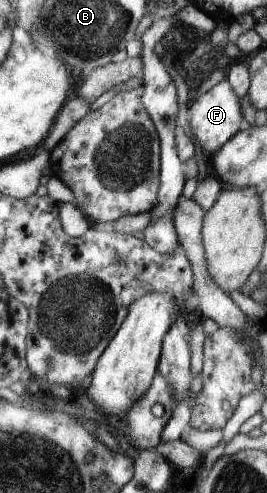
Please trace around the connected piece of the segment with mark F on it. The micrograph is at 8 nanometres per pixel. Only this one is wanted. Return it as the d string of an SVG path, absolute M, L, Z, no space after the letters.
M225 78L189 103L189 126L206 157L215 154L244 125L241 99Z

